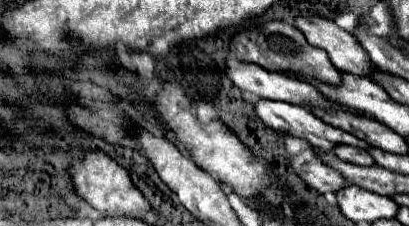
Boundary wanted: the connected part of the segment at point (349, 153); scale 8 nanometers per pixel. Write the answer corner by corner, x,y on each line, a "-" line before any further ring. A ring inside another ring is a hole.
338,144
334,148
334,154
346,162
352,162
352,164
360,164
360,166
372,166
374,160
370,160
370,154
362,148
356,148
356,146
348,146
348,144

